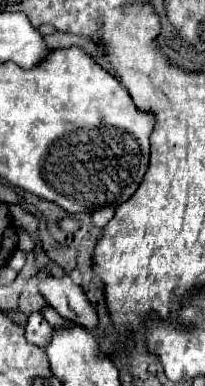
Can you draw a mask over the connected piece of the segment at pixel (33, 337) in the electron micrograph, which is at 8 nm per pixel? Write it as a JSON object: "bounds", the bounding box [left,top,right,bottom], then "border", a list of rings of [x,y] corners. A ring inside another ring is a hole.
{"bounds":[26,313,52,345],"border":[[[30,313],[28,321],[26,321],[26,339],[34,345],[46,345],[48,337],[50,337],[52,327],[48,325],[48,321],[40,315],[40,313]]]}

